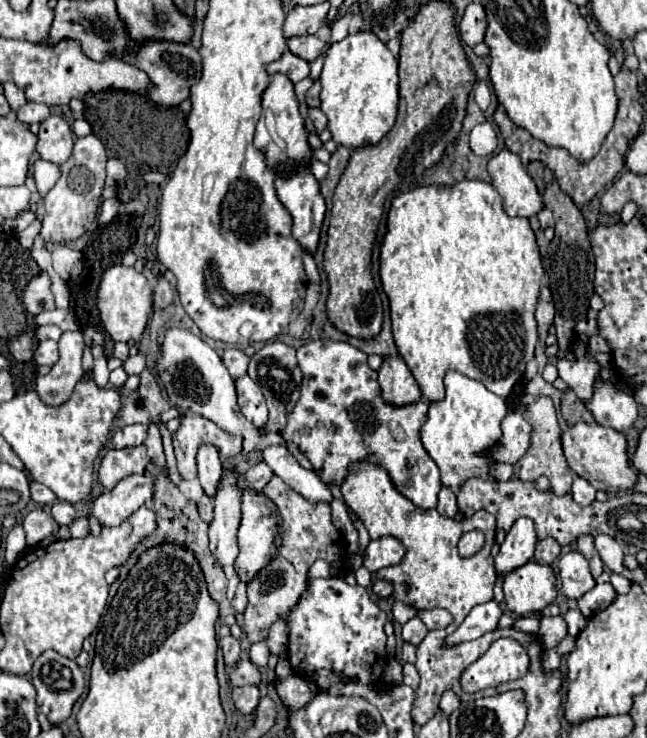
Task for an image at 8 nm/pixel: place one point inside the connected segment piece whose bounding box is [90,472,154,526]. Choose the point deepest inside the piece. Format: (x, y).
(130, 493)

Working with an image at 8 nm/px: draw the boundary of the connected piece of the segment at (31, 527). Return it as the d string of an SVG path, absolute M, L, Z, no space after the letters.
M40 508L32 510L22 520L22 524L24 524L24 530L26 530L26 542L28 542L28 546L40 544L44 538L48 538L54 532L54 526L56 526L54 518L48 512L40 510Z

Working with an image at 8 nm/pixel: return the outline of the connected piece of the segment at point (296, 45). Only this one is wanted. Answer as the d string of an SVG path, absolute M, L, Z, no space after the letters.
M296 36L288 40L288 48L292 54L304 58L306 62L314 62L326 48L326 42L318 40L316 36Z

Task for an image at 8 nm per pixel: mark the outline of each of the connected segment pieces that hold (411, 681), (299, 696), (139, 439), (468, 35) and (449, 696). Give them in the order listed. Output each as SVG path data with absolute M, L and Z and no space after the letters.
M404 664L404 678L402 678L402 682L416 690L416 686L420 682L420 676L418 676L418 670L414 668L414 664Z
M286 676L282 678L284 682L276 682L274 680L274 688L276 694L280 696L284 708L290 712L296 712L296 708L302 708L304 704L308 704L314 698L314 692L308 688L308 684L298 678L298 676Z
M132 424L118 428L112 436L112 446L114 448L126 448L126 446L140 446L146 438L146 428L148 424Z
M472 2L466 12L464 12L464 18L460 22L460 34L462 34L462 40L468 44L468 46L476 46L484 40L484 34L486 34L486 26L488 26L488 20L486 20L486 12L484 12L484 6L480 2Z
M446 690L444 696L442 696L442 700L440 700L440 710L442 710L446 716L450 716L458 706L460 706L458 696L456 696L452 690Z

